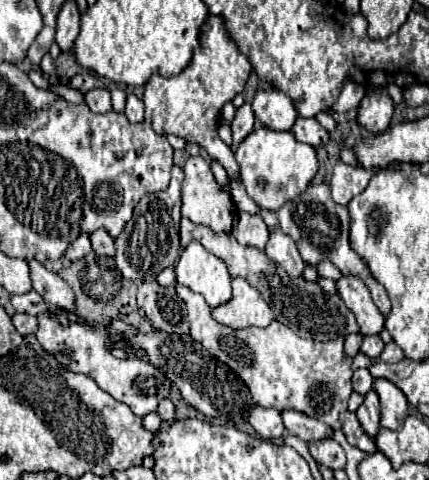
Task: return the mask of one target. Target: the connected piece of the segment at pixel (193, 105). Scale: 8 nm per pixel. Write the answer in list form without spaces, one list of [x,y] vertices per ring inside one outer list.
[[[209,16],[203,26],[201,46],[195,50],[189,66],[177,76],[151,76],[145,84],[145,116],[151,118],[157,134],[175,134],[189,144],[199,144],[205,148],[209,156],[227,170],[229,178],[235,180],[239,178],[239,164],[229,146],[217,136],[219,110],[225,102],[243,92],[251,70],[253,66],[247,62],[247,58],[243,58],[243,54],[239,54],[235,42],[223,26],[223,20],[219,16]]]

